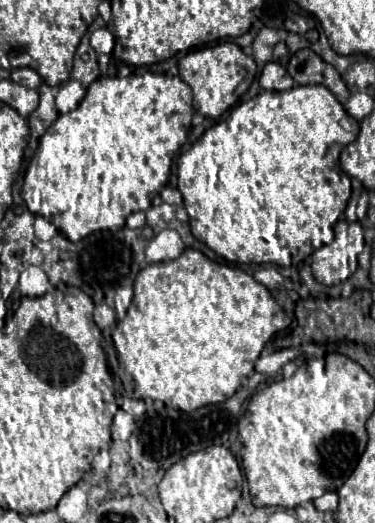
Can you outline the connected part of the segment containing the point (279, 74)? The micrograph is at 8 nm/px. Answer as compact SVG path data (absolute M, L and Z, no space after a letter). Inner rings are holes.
M271 61L261 71L259 85L263 89L271 89L271 91L285 91L285 89L291 89L293 87L293 81L291 81L289 73L279 63L273 63Z

